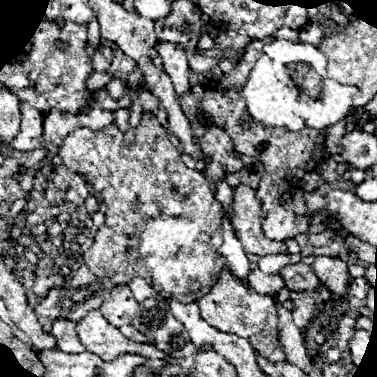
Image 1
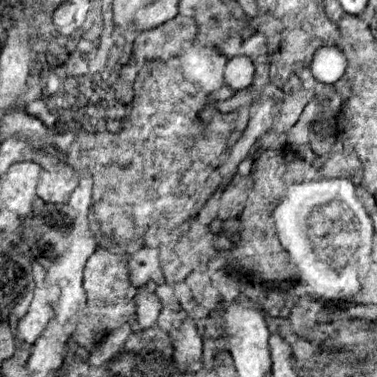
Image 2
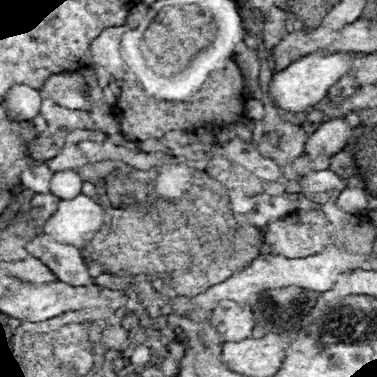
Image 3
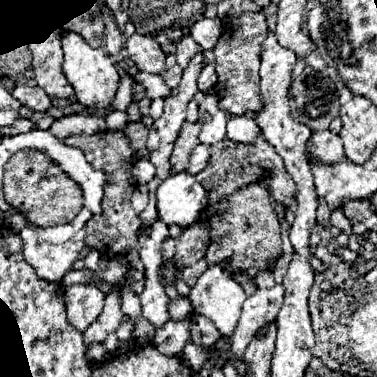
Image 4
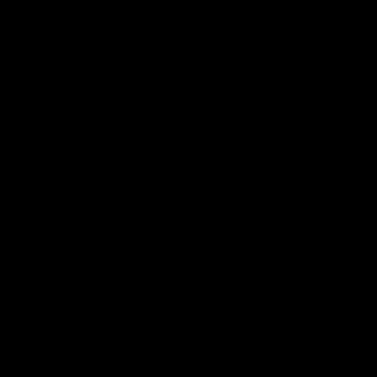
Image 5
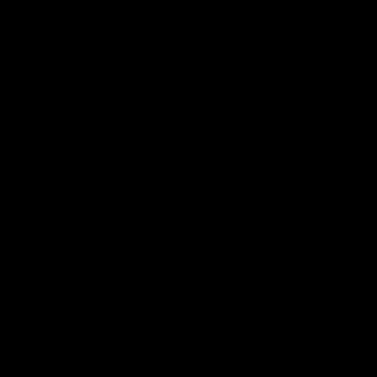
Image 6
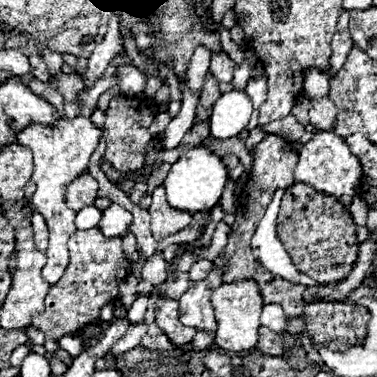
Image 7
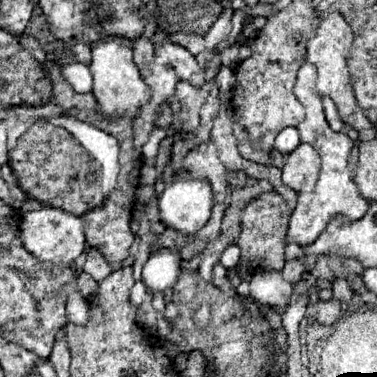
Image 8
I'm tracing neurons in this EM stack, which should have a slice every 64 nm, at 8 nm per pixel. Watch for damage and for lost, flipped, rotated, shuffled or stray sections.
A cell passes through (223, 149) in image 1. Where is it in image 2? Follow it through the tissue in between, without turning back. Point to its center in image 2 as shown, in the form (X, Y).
(238, 191)

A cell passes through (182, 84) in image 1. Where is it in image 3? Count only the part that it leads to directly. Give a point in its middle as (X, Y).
(60, 120)

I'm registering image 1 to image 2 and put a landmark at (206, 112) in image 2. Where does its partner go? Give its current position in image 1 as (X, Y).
(131, 137)

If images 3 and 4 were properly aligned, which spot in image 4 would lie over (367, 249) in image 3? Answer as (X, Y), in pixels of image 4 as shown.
(256, 18)

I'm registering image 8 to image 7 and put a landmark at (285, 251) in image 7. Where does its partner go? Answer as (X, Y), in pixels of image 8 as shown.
(81, 145)

